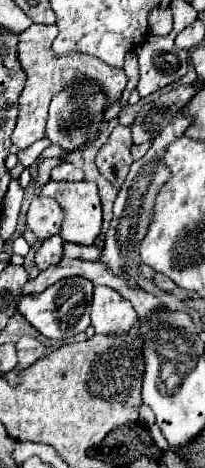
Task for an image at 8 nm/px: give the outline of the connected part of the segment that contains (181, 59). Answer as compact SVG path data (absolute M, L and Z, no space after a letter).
M175 32L165 38L149 36L141 46L135 48L139 56L139 96L145 98L155 90L177 82L187 74L189 52L175 46Z

